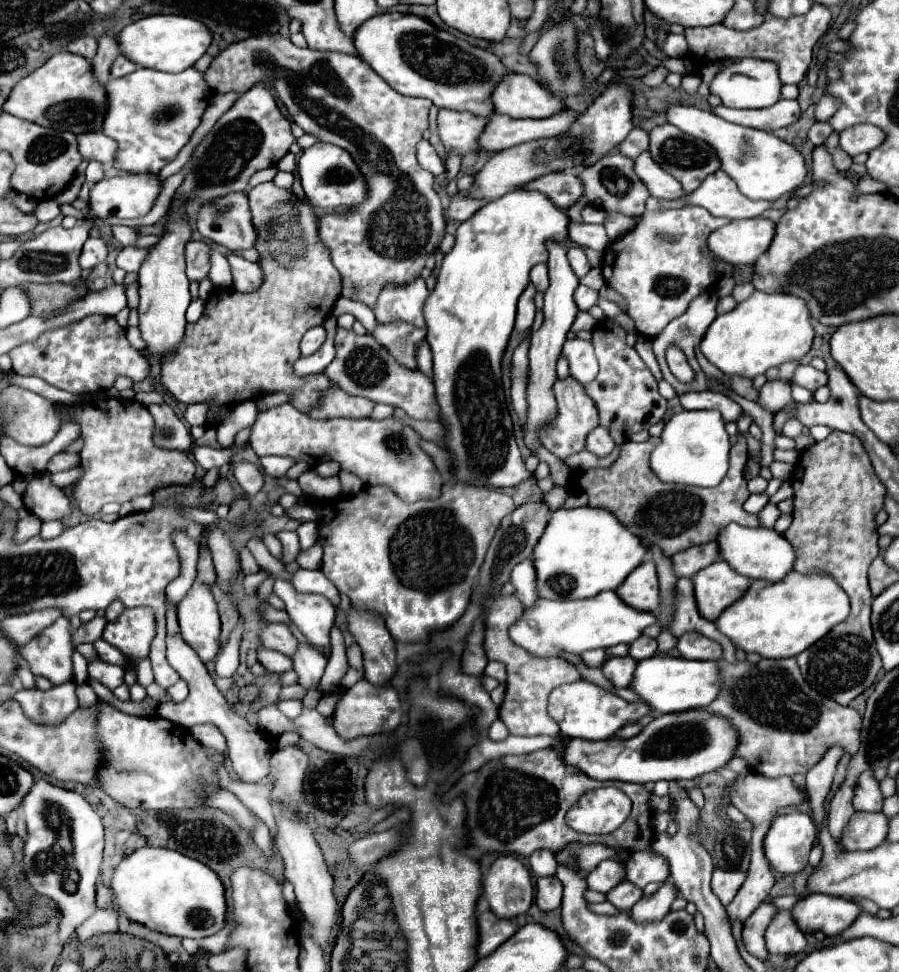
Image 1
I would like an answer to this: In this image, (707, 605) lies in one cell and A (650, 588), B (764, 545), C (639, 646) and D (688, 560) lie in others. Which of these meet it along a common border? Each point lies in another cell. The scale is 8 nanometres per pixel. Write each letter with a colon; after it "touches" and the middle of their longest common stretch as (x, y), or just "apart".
A: apart
B: touches (734, 570)
C: apart
D: touches (705, 566)

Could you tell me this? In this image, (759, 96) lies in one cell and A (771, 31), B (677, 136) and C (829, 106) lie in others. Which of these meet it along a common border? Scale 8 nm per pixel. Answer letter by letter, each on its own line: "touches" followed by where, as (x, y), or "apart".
A: touches (768, 61)
B: apart
C: apart

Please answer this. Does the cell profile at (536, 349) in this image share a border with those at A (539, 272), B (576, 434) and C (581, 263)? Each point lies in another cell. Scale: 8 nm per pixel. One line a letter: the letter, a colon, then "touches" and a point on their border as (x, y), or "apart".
A: touches (548, 278)
B: touches (555, 401)
C: touches (570, 266)

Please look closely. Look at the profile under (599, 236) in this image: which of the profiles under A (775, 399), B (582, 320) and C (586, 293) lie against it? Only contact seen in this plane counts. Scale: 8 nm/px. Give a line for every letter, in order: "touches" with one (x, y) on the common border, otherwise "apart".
A: apart
B: apart
C: apart

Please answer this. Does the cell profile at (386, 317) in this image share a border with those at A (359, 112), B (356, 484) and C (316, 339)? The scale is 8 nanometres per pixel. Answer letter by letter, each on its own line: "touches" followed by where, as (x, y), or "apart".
A: touches (393, 285)
B: apart
C: apart

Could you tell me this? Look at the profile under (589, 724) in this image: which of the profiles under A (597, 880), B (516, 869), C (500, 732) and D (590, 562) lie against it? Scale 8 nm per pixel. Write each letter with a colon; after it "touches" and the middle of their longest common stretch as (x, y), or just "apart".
A: apart
B: apart
C: apart
D: apart

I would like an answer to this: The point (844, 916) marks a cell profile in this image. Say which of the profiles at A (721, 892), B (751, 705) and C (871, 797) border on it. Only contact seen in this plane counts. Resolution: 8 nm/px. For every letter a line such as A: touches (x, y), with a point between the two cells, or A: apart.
A: apart
B: apart
C: apart

